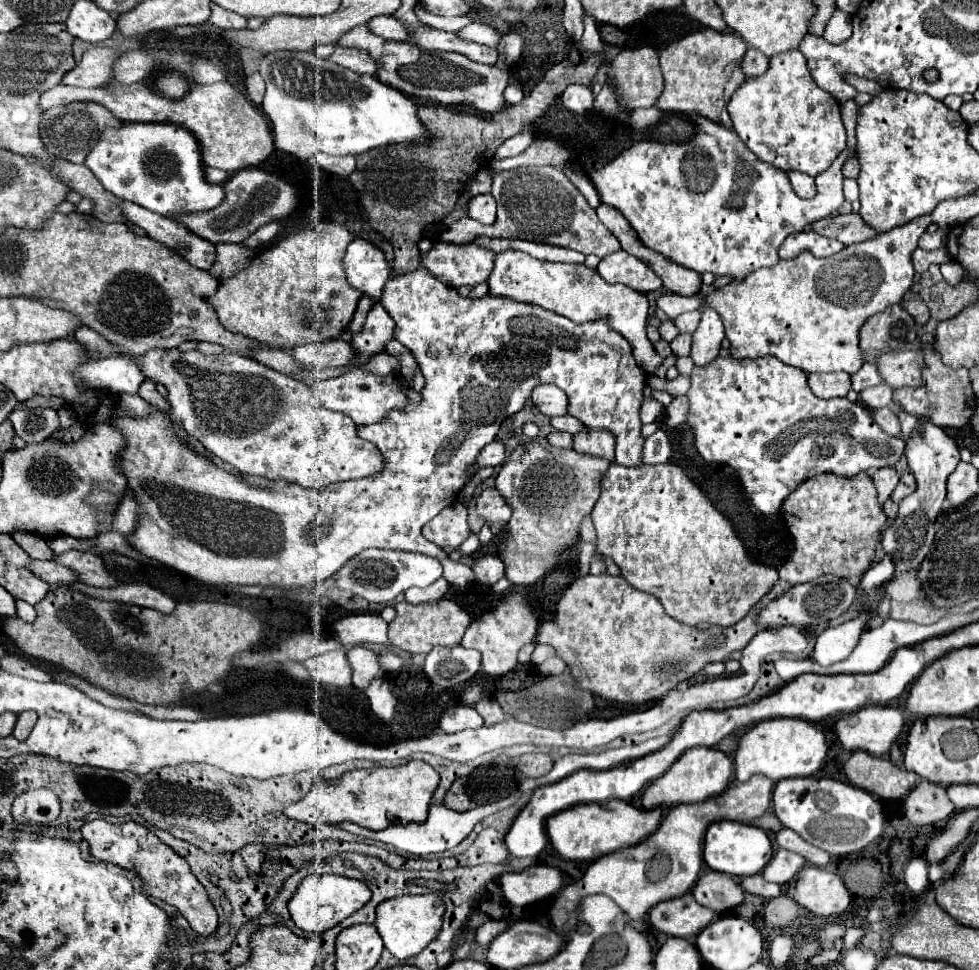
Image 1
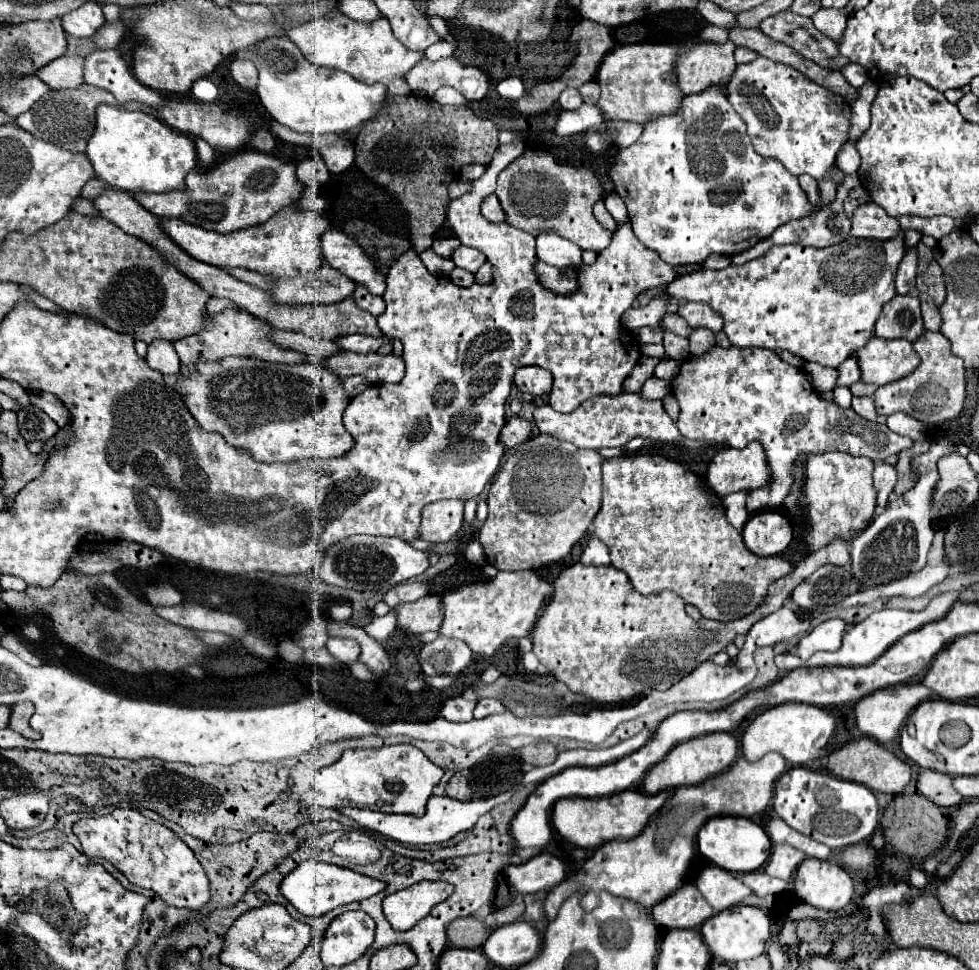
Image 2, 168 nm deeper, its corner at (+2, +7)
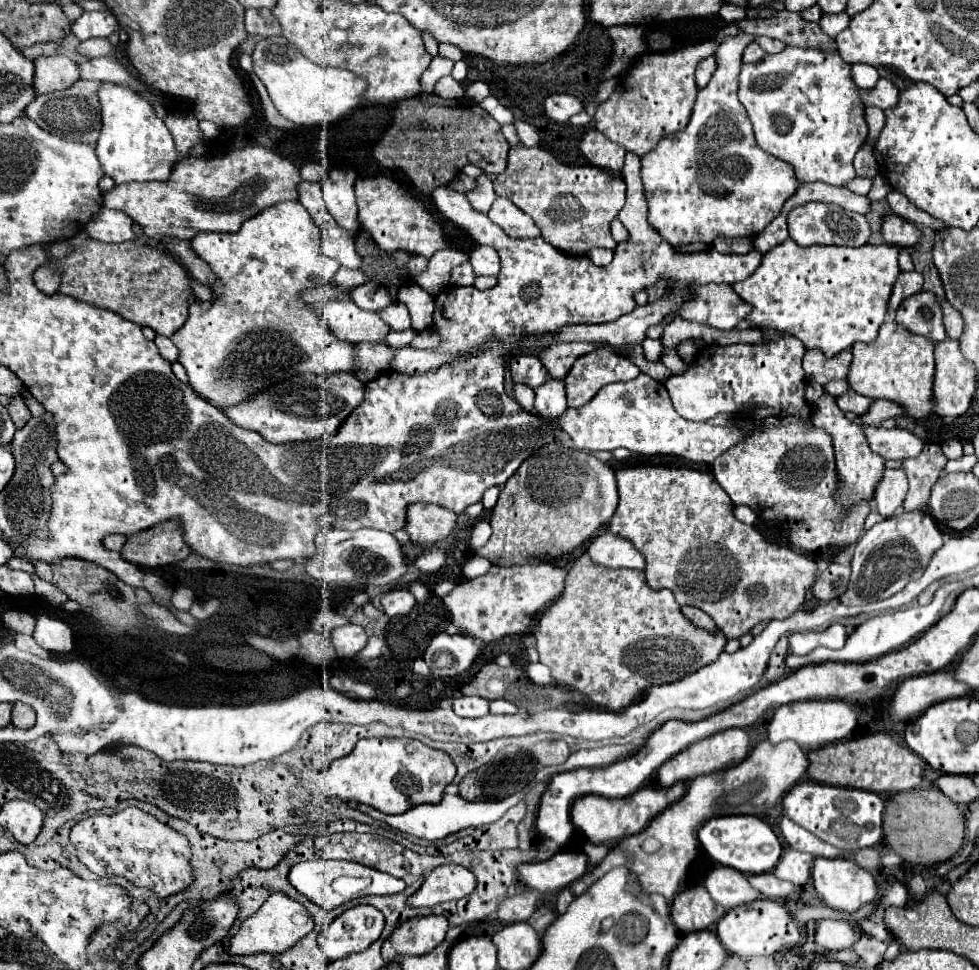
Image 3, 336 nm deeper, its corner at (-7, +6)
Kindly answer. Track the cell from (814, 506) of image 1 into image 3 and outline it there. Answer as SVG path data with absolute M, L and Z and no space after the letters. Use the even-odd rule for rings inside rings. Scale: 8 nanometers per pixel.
M823 394L813 404L811 422L815 426L825 428L831 434L831 438L833 438L833 448L835 448L835 458L837 458L837 474L839 474L839 480L841 480L841 486L837 490L837 502L843 508L849 510L861 500L871 500L873 498L873 490L875 490L875 486L881 480L881 474L885 470L885 460L879 454L871 452L861 424L847 420L845 414L837 408L835 398L829 396L829 394Z

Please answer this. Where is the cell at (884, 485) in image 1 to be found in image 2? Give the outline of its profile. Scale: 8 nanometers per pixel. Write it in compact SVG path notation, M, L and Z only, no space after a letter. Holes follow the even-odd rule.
M884 461L876 463L876 469L874 469L874 487L876 487L876 493L878 493L878 507L886 507L886 501L888 501L888 495L892 493L894 489L894 483L896 483L896 469Z

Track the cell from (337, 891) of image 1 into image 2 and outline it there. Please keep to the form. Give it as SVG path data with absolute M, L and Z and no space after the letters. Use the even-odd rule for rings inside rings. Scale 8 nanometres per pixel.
M304 861L300 863L280 885L280 893L306 917L320 917L340 905L348 905L352 901L362 901L368 899L380 891L384 891L384 883L366 875L360 875L356 871L338 867L338 865L330 865L324 861Z

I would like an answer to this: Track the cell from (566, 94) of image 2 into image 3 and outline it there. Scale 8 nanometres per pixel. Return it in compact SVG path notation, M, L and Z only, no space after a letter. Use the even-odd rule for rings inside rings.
M551 94L543 102L543 110L551 120L555 120L559 124L567 124L573 114L583 110L583 104L579 98L575 98L571 94Z

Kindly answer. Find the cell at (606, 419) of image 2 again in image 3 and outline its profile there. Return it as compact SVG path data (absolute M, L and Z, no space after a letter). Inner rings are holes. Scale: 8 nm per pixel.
M639 374L629 382L609 384L585 406L567 408L557 420L557 426L567 432L577 448L585 450L615 450L627 448L635 454L673 454L691 462L713 462L741 438L743 430L737 426L713 426L701 422L689 422L681 418L673 406L665 386L653 380L649 374Z

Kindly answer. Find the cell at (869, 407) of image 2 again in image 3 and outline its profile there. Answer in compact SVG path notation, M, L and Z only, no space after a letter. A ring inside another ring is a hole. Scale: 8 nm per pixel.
M847 390L845 394L837 396L835 400L837 400L837 406L839 406L843 412L855 412L857 416L861 416L861 414L871 406L871 402L873 402L873 400L861 396L861 394L853 392L853 390Z

